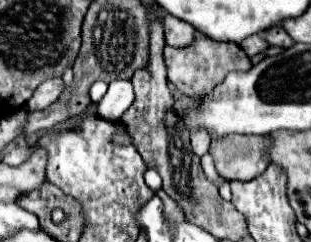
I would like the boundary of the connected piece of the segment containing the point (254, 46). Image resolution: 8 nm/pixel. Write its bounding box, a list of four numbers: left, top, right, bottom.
[241,34,269,56]

